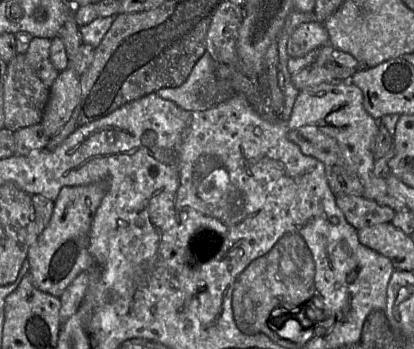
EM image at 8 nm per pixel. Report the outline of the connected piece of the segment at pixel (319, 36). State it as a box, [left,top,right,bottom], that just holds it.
[286,23,329,58]

